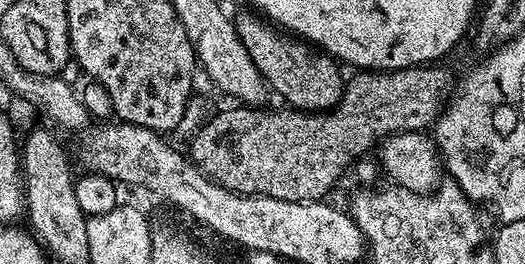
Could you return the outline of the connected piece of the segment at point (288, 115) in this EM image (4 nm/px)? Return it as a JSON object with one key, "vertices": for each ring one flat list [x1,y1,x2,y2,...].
{"vertices":[[416,65,414,69,389,69,386,71,359,71,354,75,355,78,348,80,343,86,343,97,334,109,328,109,325,113,309,113,302,109,292,109,282,107,283,109,263,109,264,107,235,107,239,109,227,109,224,113,208,116,204,125,197,135,189,142,189,156,195,166,211,178,218,185,223,185,229,191,234,193,244,193,245,195,265,195,273,199,285,199,286,201,322,201,328,195,327,192,338,183,343,177,343,172,350,170,355,162,364,155,376,148,389,136,397,136,398,133,415,132,423,133,430,130,439,119,439,114,443,112,453,90,456,88,456,78,451,78,448,71,439,69,443,67,428,67,426,65]]}

